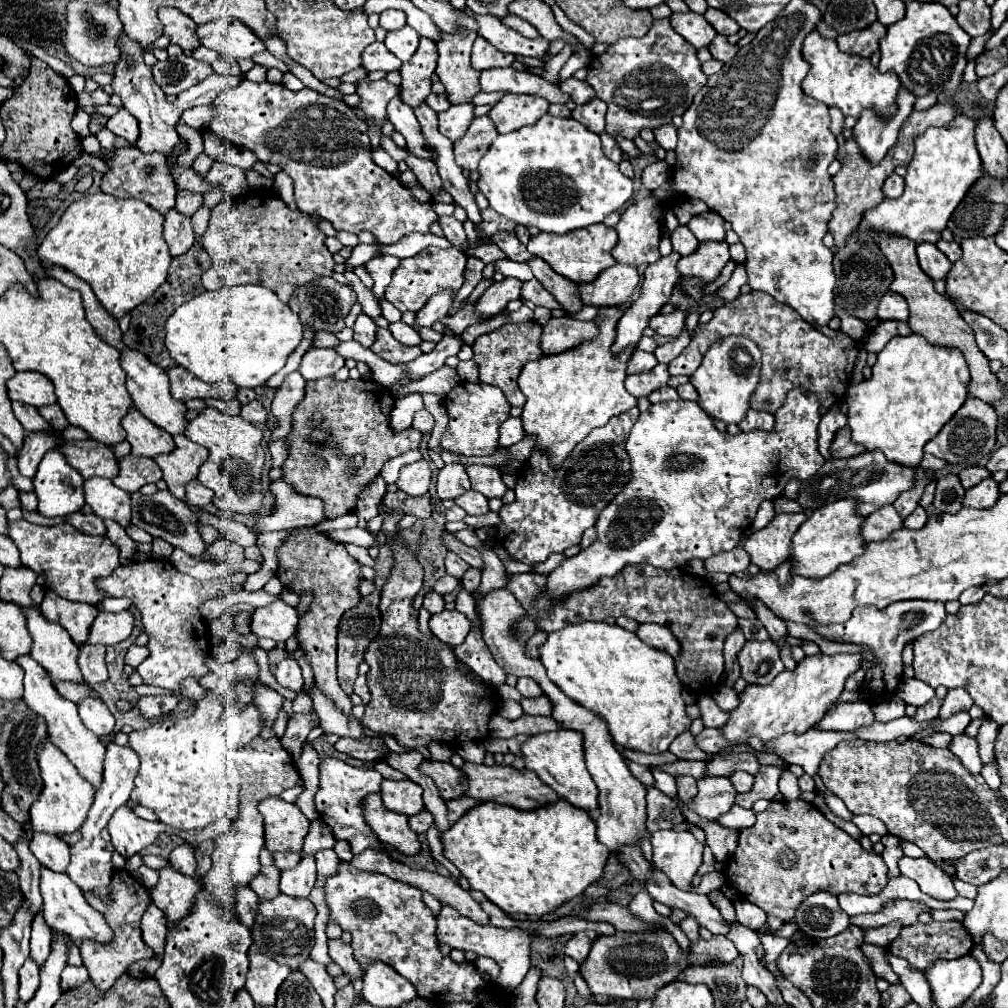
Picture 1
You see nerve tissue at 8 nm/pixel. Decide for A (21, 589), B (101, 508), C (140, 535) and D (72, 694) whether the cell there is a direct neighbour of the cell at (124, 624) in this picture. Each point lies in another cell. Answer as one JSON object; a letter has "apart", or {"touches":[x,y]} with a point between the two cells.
{"A":"apart","B":"apart","C":"apart","D":"apart"}

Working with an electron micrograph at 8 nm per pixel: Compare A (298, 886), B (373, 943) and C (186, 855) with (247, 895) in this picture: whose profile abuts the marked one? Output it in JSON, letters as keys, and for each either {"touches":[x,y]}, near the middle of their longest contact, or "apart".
{"A":"apart","B":"apart","C":"apart"}

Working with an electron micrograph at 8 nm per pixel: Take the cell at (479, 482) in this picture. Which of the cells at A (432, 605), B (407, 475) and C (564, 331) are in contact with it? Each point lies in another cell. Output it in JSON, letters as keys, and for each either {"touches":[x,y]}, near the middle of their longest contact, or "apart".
{"A":"apart","B":"apart","C":"apart"}

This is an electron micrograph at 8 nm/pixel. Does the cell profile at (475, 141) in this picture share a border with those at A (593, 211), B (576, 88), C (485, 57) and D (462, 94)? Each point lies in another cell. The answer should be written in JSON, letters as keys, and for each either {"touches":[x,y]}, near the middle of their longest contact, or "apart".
{"A":{"touches":[486,151]},"B":"apart","C":"apart","D":"apart"}

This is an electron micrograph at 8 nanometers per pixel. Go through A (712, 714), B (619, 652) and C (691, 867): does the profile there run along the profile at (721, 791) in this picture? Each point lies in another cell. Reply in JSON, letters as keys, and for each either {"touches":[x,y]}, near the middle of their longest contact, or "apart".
{"A":"apart","B":"apart","C":"apart"}

